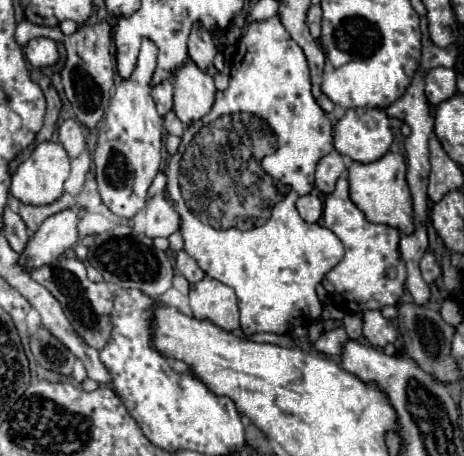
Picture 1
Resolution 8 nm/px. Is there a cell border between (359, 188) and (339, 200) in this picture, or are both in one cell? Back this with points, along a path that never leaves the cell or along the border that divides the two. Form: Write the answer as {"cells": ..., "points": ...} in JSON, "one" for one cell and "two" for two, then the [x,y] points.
{"cells":"two","points":[[347,171],[349,195],[352,202],[356,204],[370,222],[397,228],[401,235]]}

